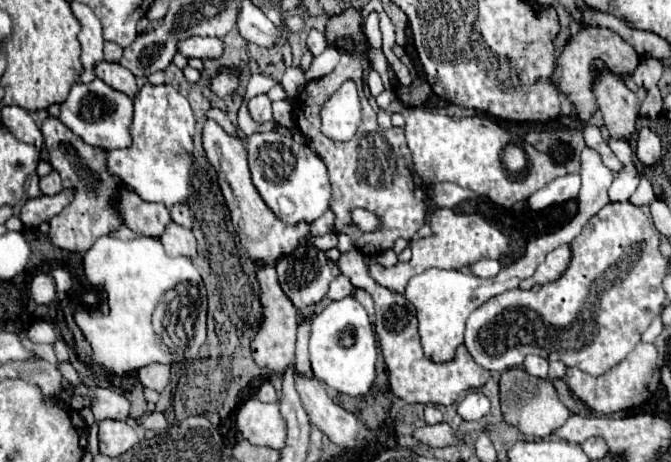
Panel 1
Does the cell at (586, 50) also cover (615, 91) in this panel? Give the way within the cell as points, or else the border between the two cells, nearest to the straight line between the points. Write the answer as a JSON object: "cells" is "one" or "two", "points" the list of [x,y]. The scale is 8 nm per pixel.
{"cells":"two","points":[[598,109],[598,103],[592,90],[593,81],[595,81],[593,61],[601,60],[614,74],[620,76]]}

